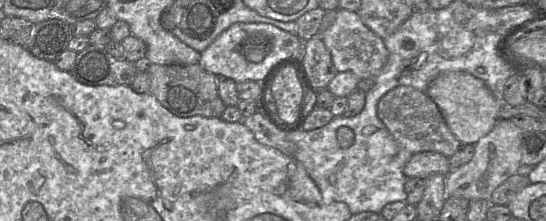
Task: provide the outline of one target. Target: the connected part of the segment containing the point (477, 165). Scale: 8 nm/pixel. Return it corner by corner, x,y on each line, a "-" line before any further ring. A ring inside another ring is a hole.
499,119
494,128
474,145
472,159
450,170
445,176
444,200
462,197
468,201
490,200
493,191
510,176
517,174
521,163
521,140
525,132
509,120

